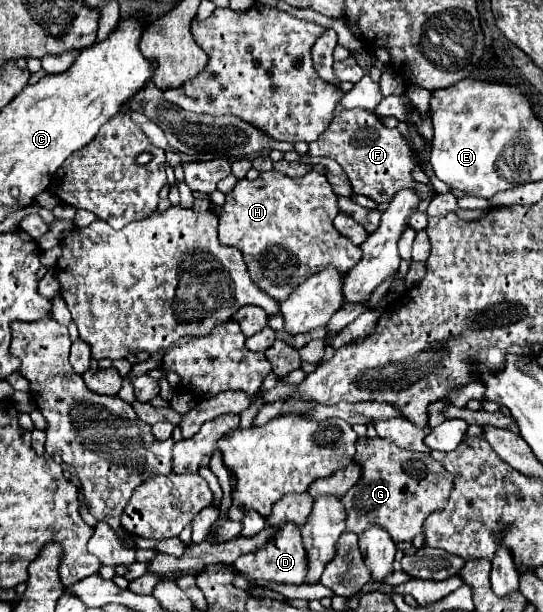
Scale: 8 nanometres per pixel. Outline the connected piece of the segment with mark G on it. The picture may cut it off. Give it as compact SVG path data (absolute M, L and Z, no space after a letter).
M360 437L354 461L362 465L360 481L342 497L348 511L346 531L362 533L368 525L382 525L394 541L412 541L430 513L442 509L454 487L452 475L430 455L398 449L388 439Z

